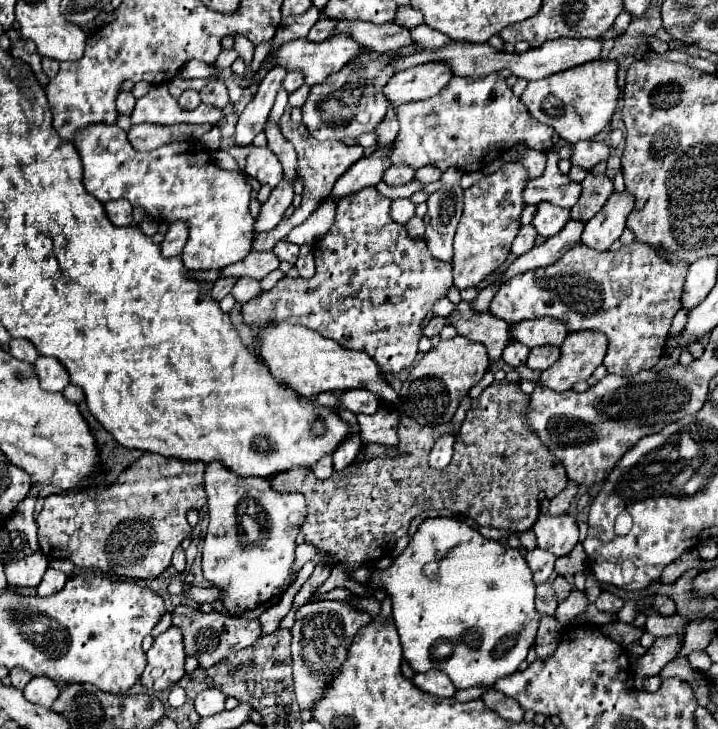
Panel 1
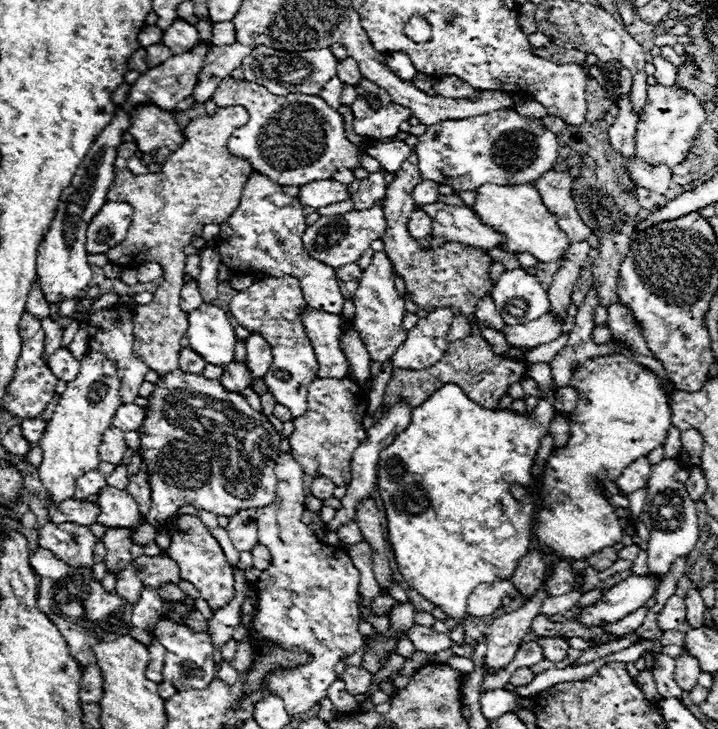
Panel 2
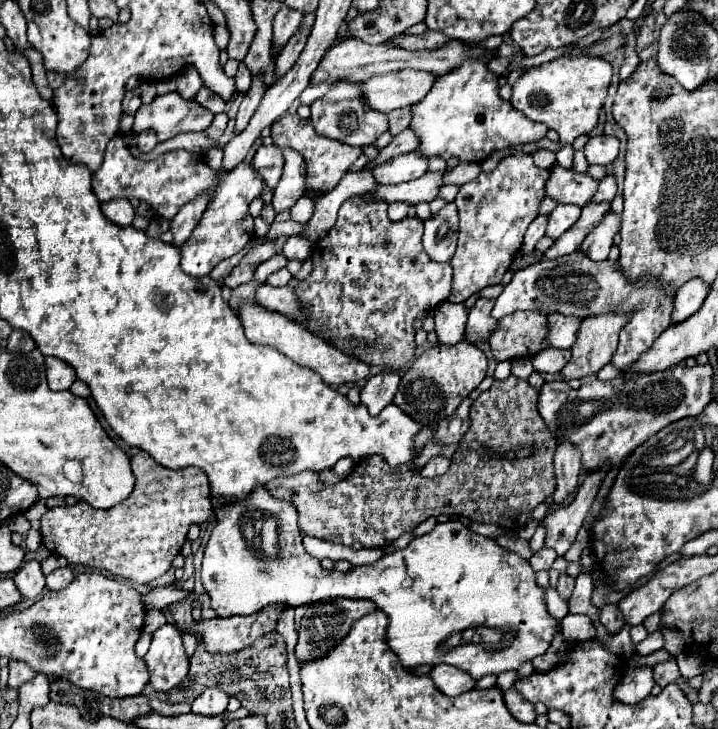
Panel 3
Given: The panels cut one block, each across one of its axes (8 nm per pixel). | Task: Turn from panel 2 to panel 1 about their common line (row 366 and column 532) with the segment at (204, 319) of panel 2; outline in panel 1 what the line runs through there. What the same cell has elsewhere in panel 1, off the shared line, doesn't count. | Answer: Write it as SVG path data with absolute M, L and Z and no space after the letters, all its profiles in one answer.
M540 202L532 226L536 228L538 234L542 234L544 238L550 238L558 234L566 226L568 220L570 220L570 210L564 210L550 202Z

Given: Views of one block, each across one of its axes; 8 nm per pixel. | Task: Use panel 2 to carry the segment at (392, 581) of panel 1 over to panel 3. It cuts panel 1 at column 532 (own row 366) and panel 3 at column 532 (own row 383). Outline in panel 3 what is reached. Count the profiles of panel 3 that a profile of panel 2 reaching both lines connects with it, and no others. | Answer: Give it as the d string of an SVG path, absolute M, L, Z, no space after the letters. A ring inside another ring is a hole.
M258 484L254 486L254 490L242 498L242 500L234 500L230 504L220 504L218 508L214 508L216 512L216 526L212 528L212 534L210 534L210 540L206 544L206 550L204 550L204 560L202 560L202 584L204 588L208 590L210 594L210 606L216 610L218 616L248 616L248 614L254 614L258 610L262 610L264 606L270 606L270 604L288 604L288 606L302 606L302 604L310 604L310 602L318 602L318 600L324 600L324 598L336 598L336 596L344 596L344 598L368 598L372 602L376 602L376 606L380 610L384 610L390 618L390 624L388 624L388 644L390 648L398 654L402 666L406 668L416 668L416 666L422 666L422 664L430 664L430 666L436 666L436 664L450 664L450 666L456 666L458 670L470 674L474 680L480 680L482 676L488 676L488 674L500 674L500 672L506 672L506 670L518 670L526 660L532 660L534 656L540 656L546 652L546 648L550 646L552 642L552 636L558 628L558 622L554 618L550 618L548 610L546 610L546 604L544 604L544 592L536 586L536 574L534 570L530 568L528 560L524 560L522 556L518 556L516 552L510 552L506 548L502 548L496 540L492 538L486 538L486 536L480 536L476 532L472 532L470 528L466 528L462 522L458 520L452 520L452 522L438 522L434 526L434 530L430 530L428 534L422 534L418 538L414 538L406 548L402 550L396 550L392 554L386 554L382 560L378 560L376 564L370 564L370 566L356 566L352 568L350 572L338 572L338 570L322 570L320 562L312 556L308 556L302 548L302 534L300 534L300 528L298 528L298 510L296 506L292 506L292 502L286 502L286 500L278 500L274 498L266 486ZM254 514L268 514L268 516L276 516L276 522L278 522L278 556L276 558L264 558L256 552L256 548L252 548L248 544L248 540L244 538L244 526L248 522L252 522L252 516Z

